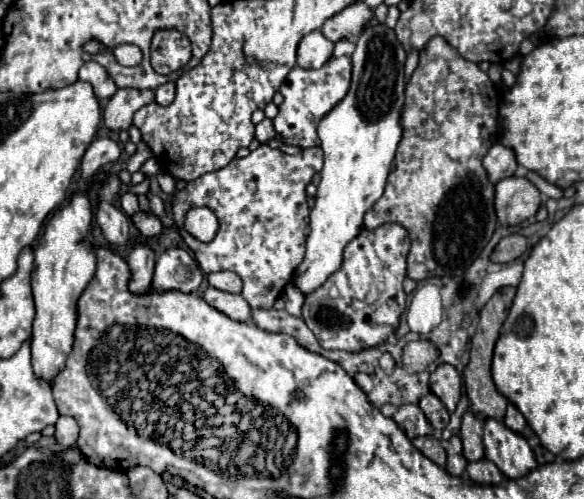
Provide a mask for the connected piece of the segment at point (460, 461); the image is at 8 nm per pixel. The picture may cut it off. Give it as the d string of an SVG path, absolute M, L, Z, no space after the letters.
M458 453L458 455L448 455L446 471L448 471L450 475L462 475L462 473L466 471L466 465L468 465L468 461L464 459L462 453Z

